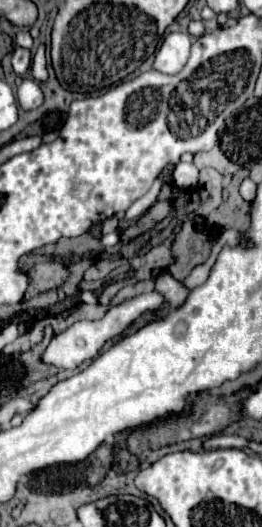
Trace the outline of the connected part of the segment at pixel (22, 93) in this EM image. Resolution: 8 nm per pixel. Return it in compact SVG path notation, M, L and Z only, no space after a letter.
M24 79L20 85L18 85L18 91L16 91L16 97L18 97L18 103L24 111L32 111L32 109L38 109L44 101L42 97L42 89L38 85L38 81L34 79Z

